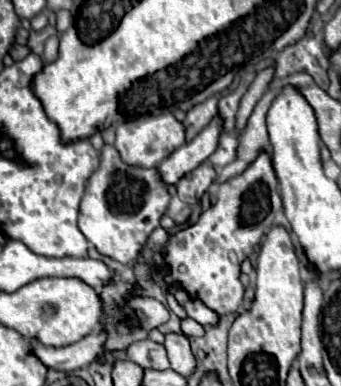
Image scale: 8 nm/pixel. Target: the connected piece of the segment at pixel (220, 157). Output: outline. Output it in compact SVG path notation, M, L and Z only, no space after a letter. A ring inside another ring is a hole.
M222 134L218 148L216 148L216 154L212 154L212 158L208 158L210 164L216 168L230 164L236 158L236 146L238 146L238 140L234 134Z

